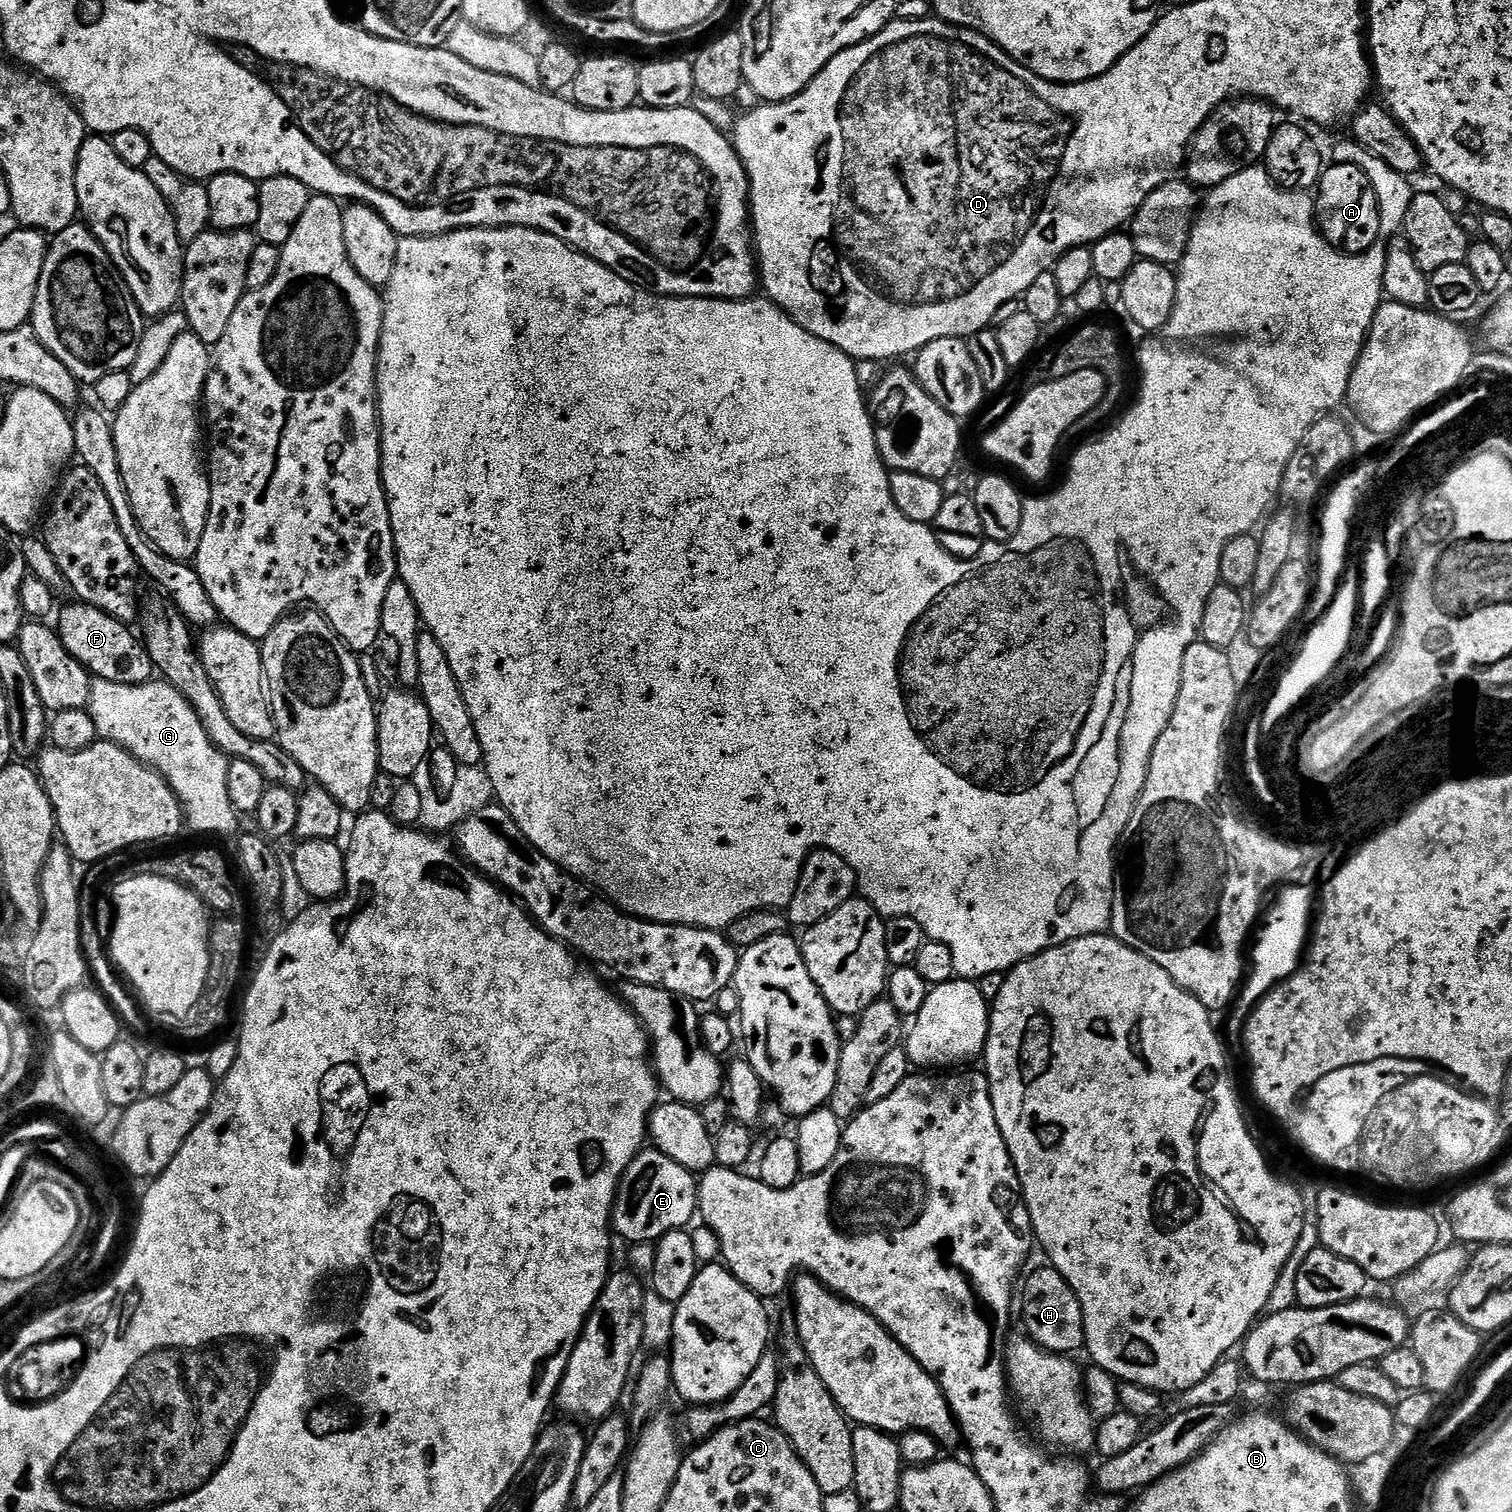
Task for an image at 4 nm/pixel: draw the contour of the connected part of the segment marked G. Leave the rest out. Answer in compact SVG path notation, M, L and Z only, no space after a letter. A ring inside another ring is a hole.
M152 678L147 684L134 686L93 679L90 687L86 711L92 716L97 737L122 746L134 758L156 769L180 799L189 829L217 832L220 836L235 830L238 813L226 791L229 757L210 742L198 714L174 686Z

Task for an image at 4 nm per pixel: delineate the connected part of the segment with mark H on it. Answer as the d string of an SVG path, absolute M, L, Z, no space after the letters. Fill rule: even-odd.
M1051 1266L1036 1268L1028 1276L1024 1284L1024 1293L1018 1296L1018 1316L1024 1319L1027 1339L1039 1345L1044 1351L1057 1354L1070 1354L1084 1348L1086 1326L1082 1314L1082 1302L1078 1302L1078 1294Z

